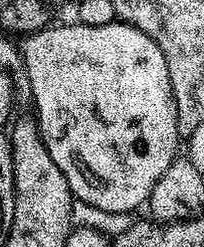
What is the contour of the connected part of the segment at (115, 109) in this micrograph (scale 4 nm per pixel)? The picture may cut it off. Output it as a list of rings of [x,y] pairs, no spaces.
[[[78,22],[70,23],[59,25],[56,23],[54,26],[42,28],[39,32],[32,32],[21,40],[24,66],[28,72],[28,84],[32,87],[30,103],[33,107],[35,106],[33,115],[39,122],[39,133],[42,134],[45,146],[49,150],[49,158],[53,158],[61,174],[65,174],[65,182],[69,182],[69,190],[74,199],[97,206],[100,210],[134,213],[135,208],[142,209],[148,203],[153,186],[161,178],[161,174],[168,170],[181,148],[177,106],[173,98],[173,86],[169,82],[169,66],[165,66],[165,54],[161,54],[161,46],[157,46],[157,42],[149,38],[149,34],[137,30],[132,24],[116,22],[105,26],[85,26]]]

